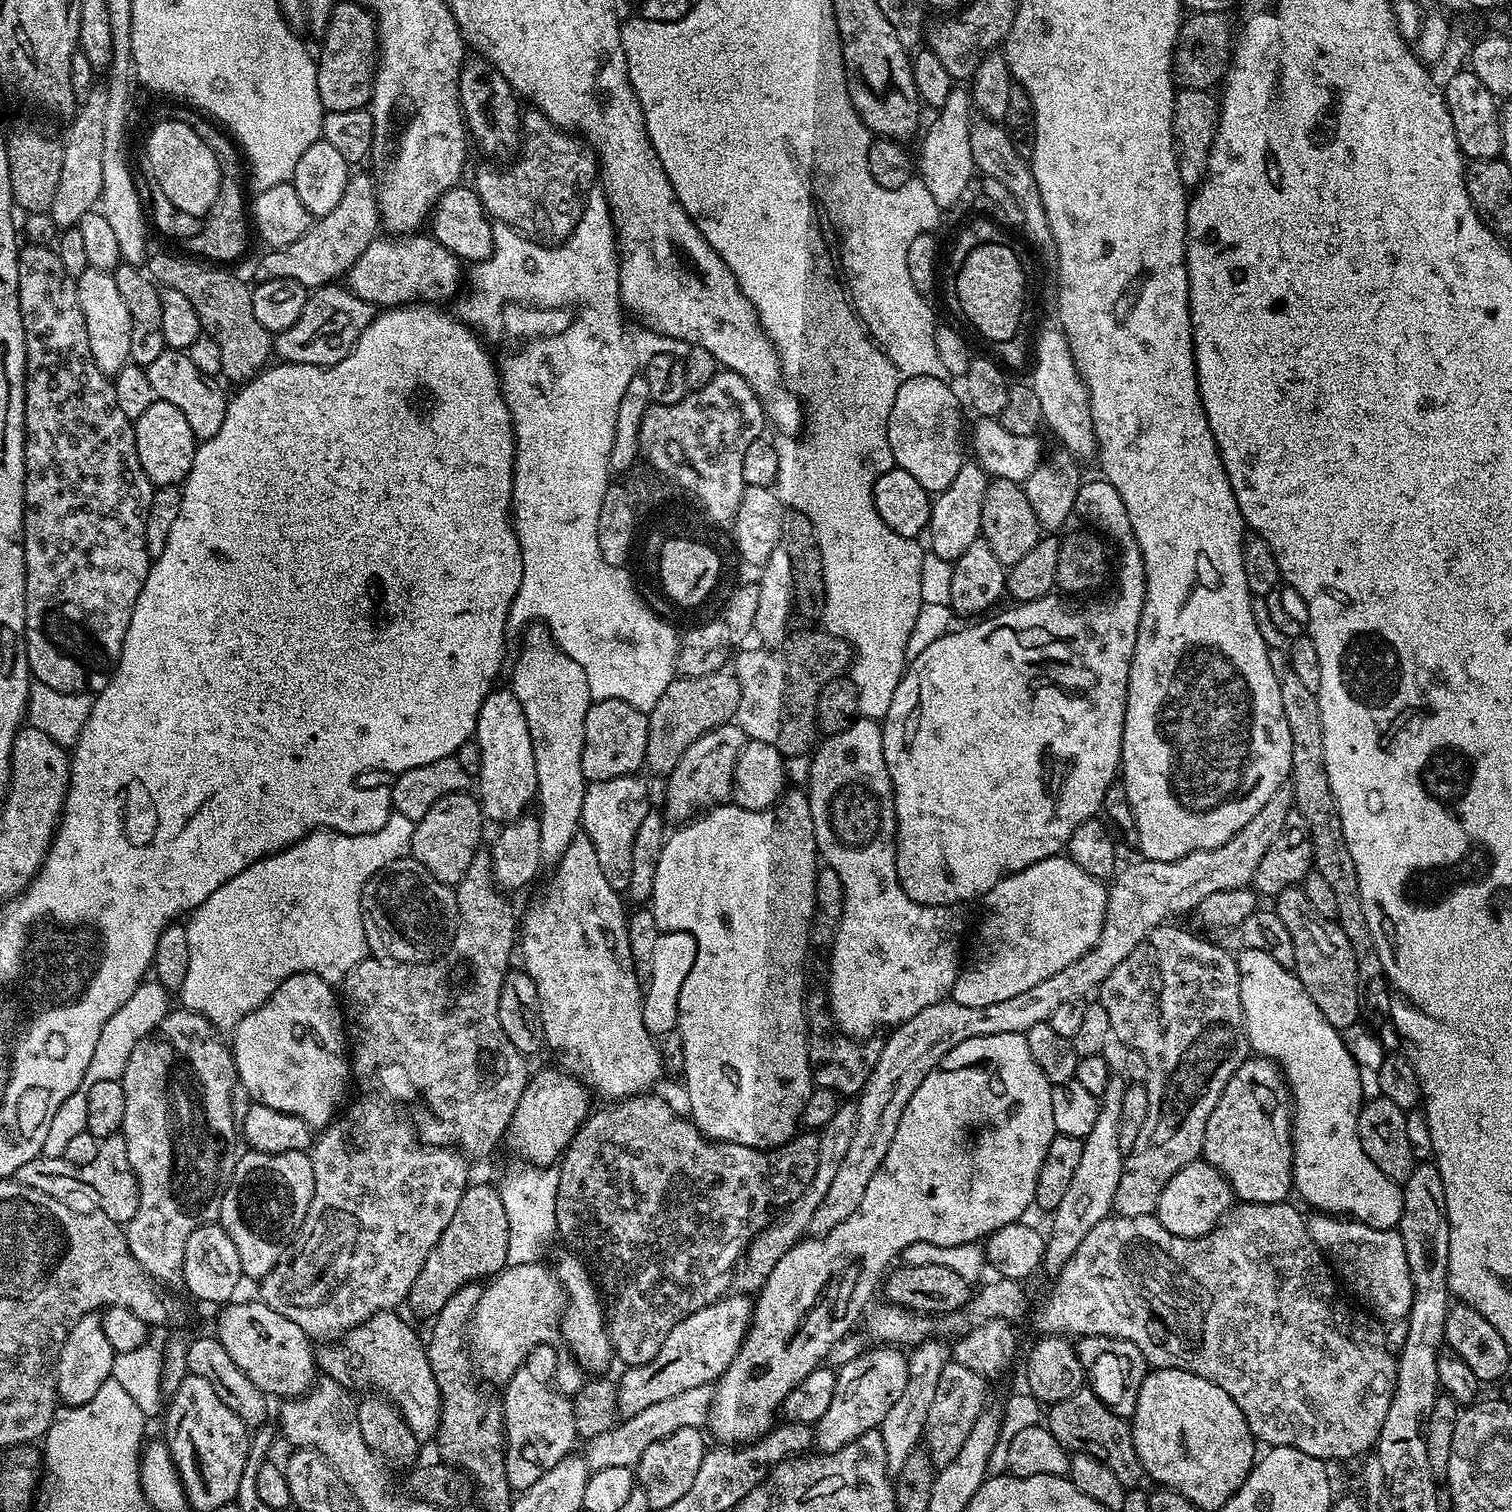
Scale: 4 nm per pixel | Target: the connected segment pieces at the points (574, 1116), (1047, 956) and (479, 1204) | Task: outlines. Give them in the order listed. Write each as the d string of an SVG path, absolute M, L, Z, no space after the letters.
M559 1067L544 1068L533 1075L524 1087L522 1098L512 1115L506 1133L506 1145L516 1156L523 1158L529 1165L553 1165L563 1157L564 1149L572 1141L572 1136L581 1124L588 1119L588 1096L590 1089L583 1081L576 1079L571 1072Z
M1067 855L1051 856L1026 870L1016 872L999 880L988 893L982 897L982 904L988 907L988 917L980 924L980 933L976 936L976 949L972 952L972 961L967 961L966 967L956 975L956 981L950 993L950 999L962 1006L990 1006L994 1002L1002 1002L1005 998L1014 998L1014 994L1022 994L1022 990L1030 990L1030 986L1038 986L1045 978L1058 974L1058 970L1066 970L1070 962L1081 960L1088 953L1089 945L1084 944L1084 900L1080 897L1080 880L1082 873L1075 867Z
M469 1183L458 1210L454 1210L454 1218L450 1218L450 1226L442 1230L442 1238L438 1238L434 1250L430 1250L426 1266L422 1266L414 1286L409 1290L407 1307L412 1307L420 1316L435 1318L442 1306L446 1306L446 1302L462 1290L462 1286L475 1284L504 1271L508 1241L505 1207L499 1191L488 1184Z

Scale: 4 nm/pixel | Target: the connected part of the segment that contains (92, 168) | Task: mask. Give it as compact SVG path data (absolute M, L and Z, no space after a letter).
M93 87L92 92L79 105L80 113L72 120L68 133L62 136L64 153L58 184L54 190L50 215L57 229L71 228L82 214L97 207L102 182L102 116L105 113L106 92L103 87Z

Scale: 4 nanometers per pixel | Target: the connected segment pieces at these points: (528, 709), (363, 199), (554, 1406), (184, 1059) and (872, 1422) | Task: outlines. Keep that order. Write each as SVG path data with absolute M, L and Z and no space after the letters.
M533 622L523 629L524 645L512 668L510 690L522 702L530 742L534 746L536 800L540 804L540 859L555 862L581 831L582 802L586 781L582 774L582 742L586 730L586 710L594 703L586 670L565 654L543 623Z
M349 175L348 185L346 190L342 190L338 206L334 206L330 214L309 224L306 234L302 234L298 242L265 251L265 256L256 264L255 279L261 281L294 278L294 282L302 282L302 286L309 290L322 288L347 273L358 254L362 254L362 250L366 250L366 246L370 246L370 242L377 239L381 228L380 211L376 205L376 186L371 175Z
M519 1368L502 1388L504 1461L506 1478L513 1490L534 1486L546 1470L554 1470L554 1466L558 1466L558 1462L562 1462L562 1458L578 1444L571 1399L549 1381L548 1385L546 1381L539 1380L530 1368Z
M177 1007L178 1010L169 1011L167 1016L162 1018L162 1022L146 1038L134 1046L130 1058L126 1062L126 1070L122 1077L124 1093L126 1094L126 1118L122 1135L126 1142L126 1152L128 1161L132 1167L132 1175L136 1177L136 1183L140 1185L138 1194L138 1210L134 1218L126 1225L126 1235L128 1237L128 1249L130 1254L150 1274L153 1280L161 1286L172 1286L168 1284L183 1285L184 1275L182 1274L182 1258L186 1258L186 1241L190 1239L190 1234L198 1230L201 1224L215 1224L220 1219L220 1207L222 1206L222 1194L234 1174L234 1166L238 1159L236 1152L236 1140L238 1144L238 1129L235 1126L234 1118L231 1116L231 1090L238 1083L236 1075L236 1064L232 1060L232 1050L227 1043L224 1044L215 1026L211 1024L202 1014L188 1011L185 1007Z
M896 1346L872 1347L858 1358L843 1364L836 1372L834 1398L826 1414L822 1414L822 1418L814 1425L814 1444L821 1453L842 1450L842 1446L854 1442L862 1434L877 1431L882 1418L890 1414L890 1406L894 1406L902 1390L906 1390L907 1355Z

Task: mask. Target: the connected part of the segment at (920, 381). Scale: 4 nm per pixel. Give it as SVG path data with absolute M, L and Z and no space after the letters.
M919 376L902 382L896 401L892 407L892 417L888 419L888 441L895 467L906 470L906 474L918 478L930 494L939 494L954 482L958 470L966 463L964 448L960 445L960 400L948 380L929 376Z

